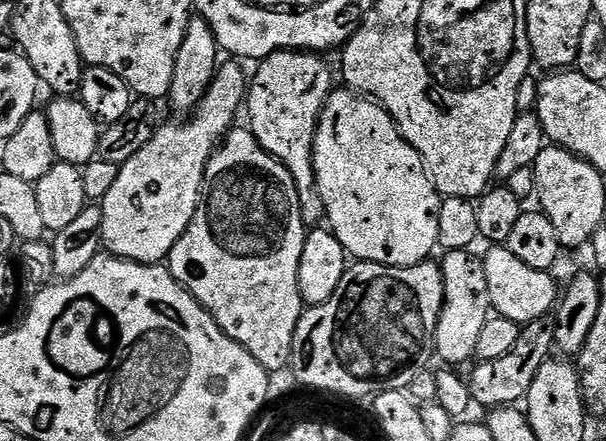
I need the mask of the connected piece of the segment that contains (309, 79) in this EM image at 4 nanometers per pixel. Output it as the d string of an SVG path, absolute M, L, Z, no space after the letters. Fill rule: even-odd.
M275 51L269 57L258 60L259 67L249 79L245 100L246 122L259 144L285 169L297 185L297 201L301 205L301 221L308 229L314 229L327 218L325 201L321 201L321 189L317 189L317 177L313 165L313 141L325 101L331 96L331 67L324 56L310 51Z

